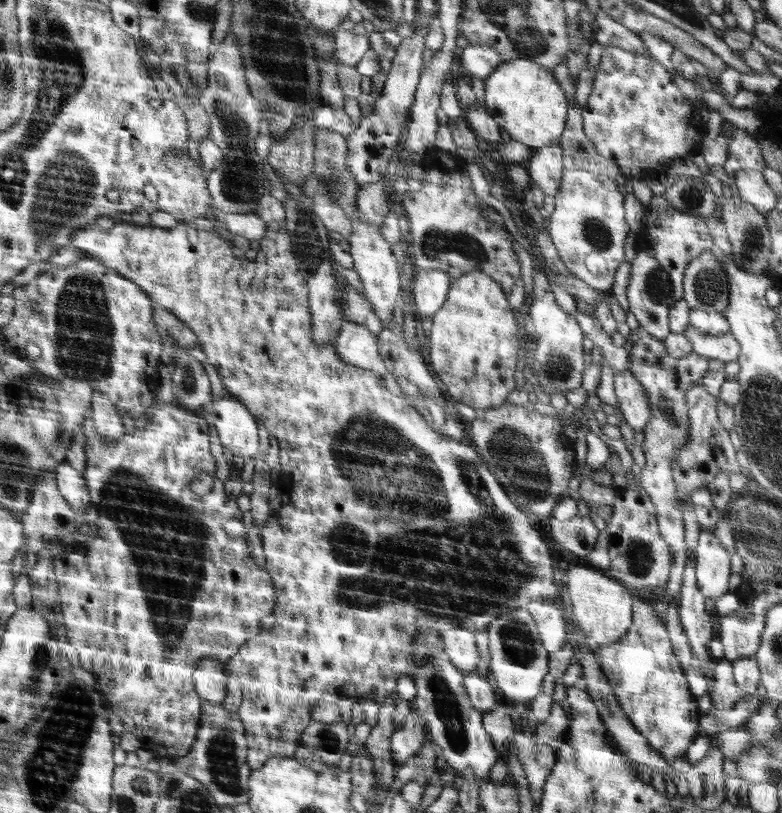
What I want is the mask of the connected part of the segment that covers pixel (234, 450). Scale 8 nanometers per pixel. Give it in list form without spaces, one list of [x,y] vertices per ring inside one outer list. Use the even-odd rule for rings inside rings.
[[[222,396],[218,402],[211,403],[210,411],[223,450],[233,454],[238,463],[256,458],[258,424],[247,405],[230,396]]]

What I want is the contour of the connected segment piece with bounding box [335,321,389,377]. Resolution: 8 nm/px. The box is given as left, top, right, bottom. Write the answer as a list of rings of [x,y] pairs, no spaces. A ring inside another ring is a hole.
[[[344,321],[335,338],[335,349],[346,364],[377,372],[380,376],[386,377],[389,373],[379,353],[377,336],[364,326]]]

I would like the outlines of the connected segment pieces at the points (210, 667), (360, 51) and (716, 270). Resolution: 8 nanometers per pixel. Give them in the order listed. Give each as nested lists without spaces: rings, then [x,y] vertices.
[[[204,658],[204,664],[195,669],[196,692],[203,702],[222,706],[227,694],[228,678],[225,673],[224,662],[212,658]]]
[[[340,29],[335,32],[333,58],[340,64],[356,66],[360,59],[370,50],[368,33],[355,34],[354,30]]]
[[[712,251],[687,263],[683,274],[684,302],[689,308],[712,308],[725,312],[731,303],[731,286]]]

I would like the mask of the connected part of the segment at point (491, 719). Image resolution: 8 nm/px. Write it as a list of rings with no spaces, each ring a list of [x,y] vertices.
[[[507,702],[490,708],[490,711],[482,713],[482,724],[490,735],[493,747],[502,754],[505,750],[508,738],[511,738],[515,732],[514,722],[510,718],[507,710]]]

